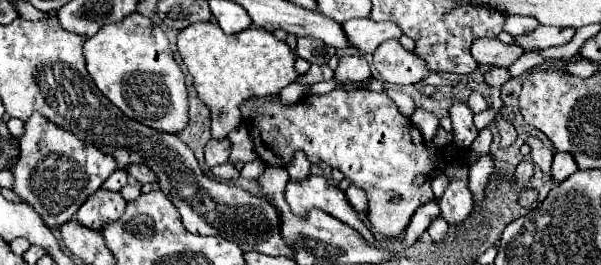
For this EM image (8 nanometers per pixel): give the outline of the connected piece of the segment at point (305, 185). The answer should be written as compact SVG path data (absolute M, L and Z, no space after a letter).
M308 175L302 181L288 181L286 201L296 215L306 215L312 207L318 207L352 229L360 231L368 241L374 241L368 227L358 219L356 211L346 201L346 195L334 187L326 177Z

